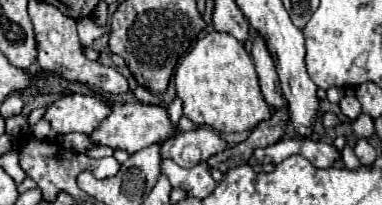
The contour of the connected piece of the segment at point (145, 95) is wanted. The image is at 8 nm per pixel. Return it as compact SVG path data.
M136 86L132 92L134 92L136 100L140 100L140 102L144 102L144 104L160 104L158 98L156 98L150 90L146 90L146 88L142 88L142 86Z

